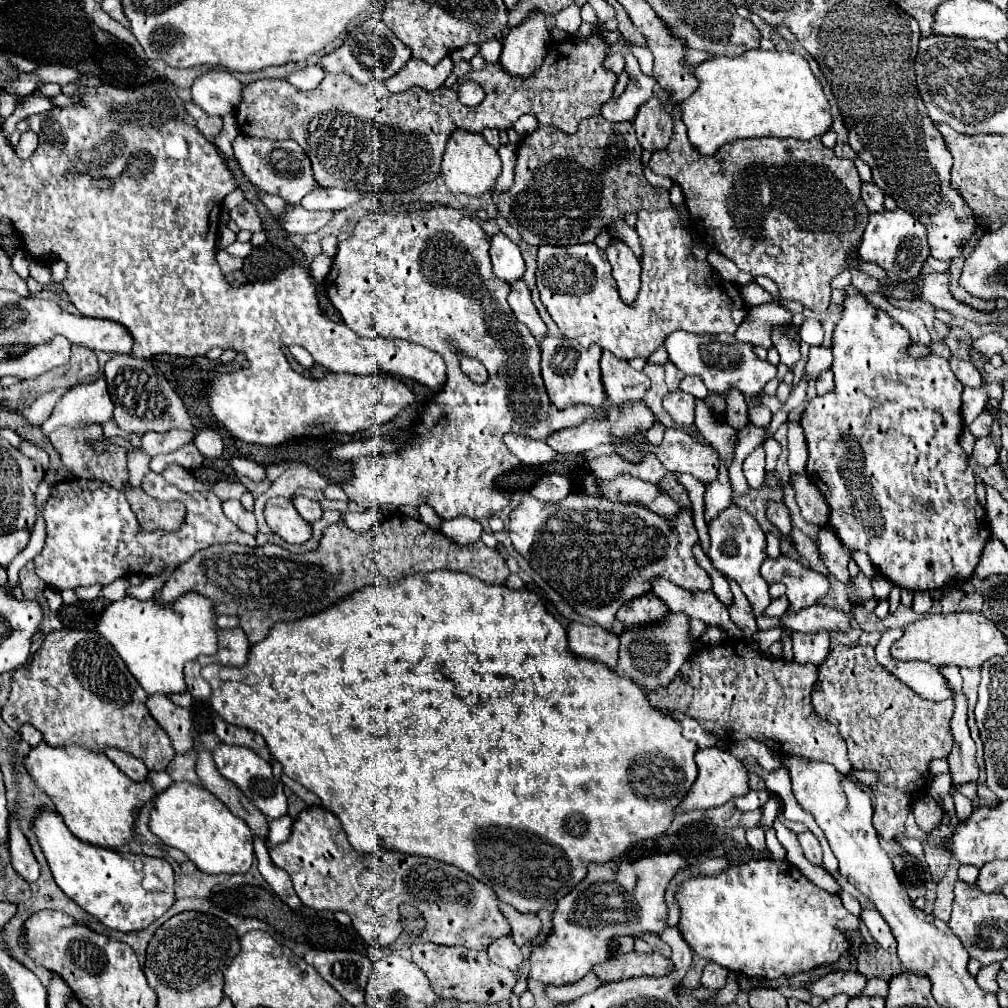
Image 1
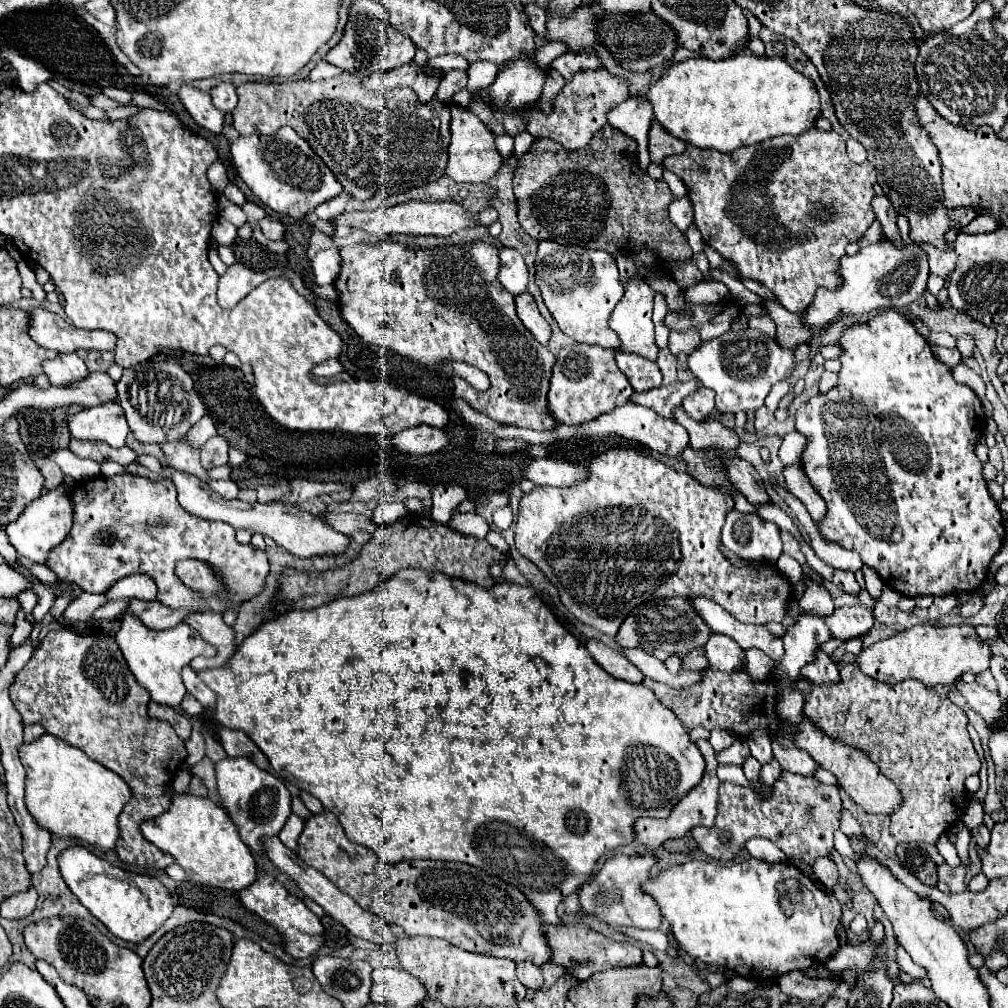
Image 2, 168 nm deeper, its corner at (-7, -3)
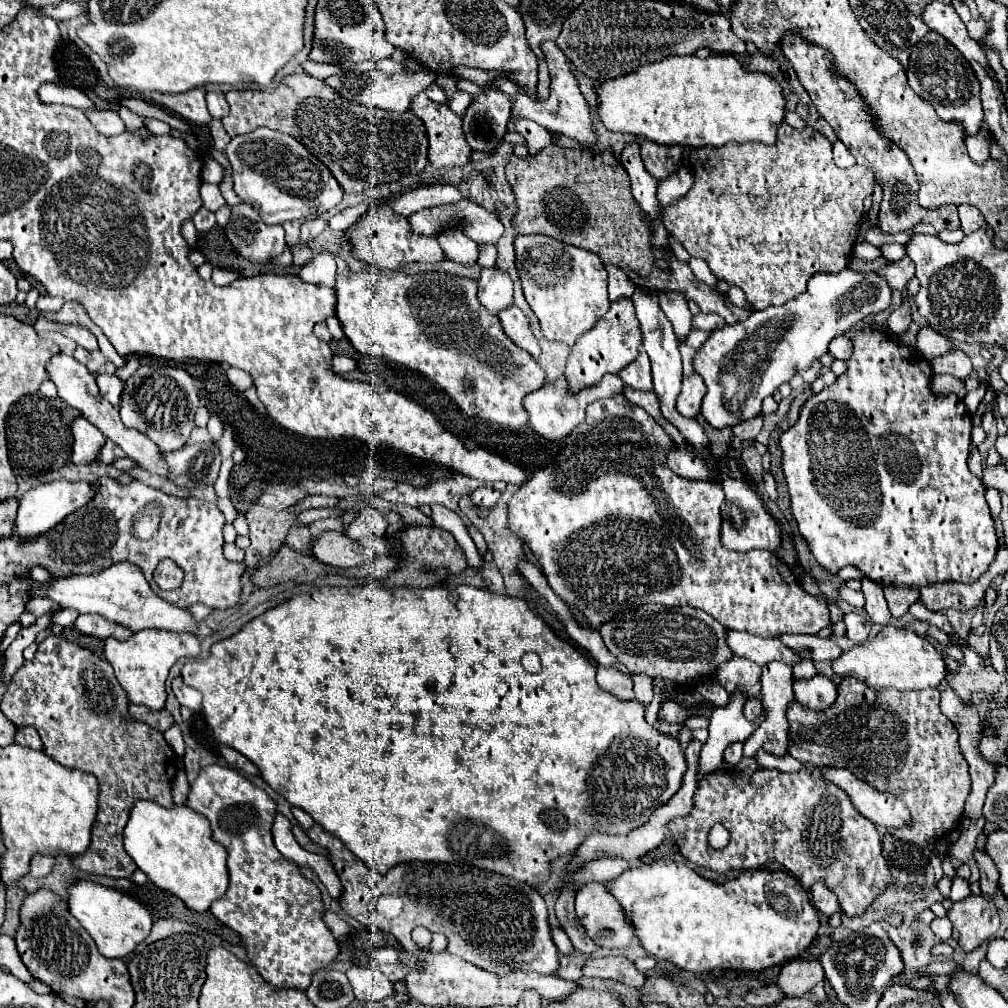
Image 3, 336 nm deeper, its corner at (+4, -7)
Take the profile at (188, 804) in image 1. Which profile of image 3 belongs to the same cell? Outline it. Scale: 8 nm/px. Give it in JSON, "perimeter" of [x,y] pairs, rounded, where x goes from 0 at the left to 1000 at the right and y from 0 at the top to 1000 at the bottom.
{"perimeter":[[[137,795],[123,820],[123,842],[147,872],[175,888],[192,904],[206,904],[226,880],[226,844],[208,830],[208,816],[187,799],[163,803],[151,795]]]}

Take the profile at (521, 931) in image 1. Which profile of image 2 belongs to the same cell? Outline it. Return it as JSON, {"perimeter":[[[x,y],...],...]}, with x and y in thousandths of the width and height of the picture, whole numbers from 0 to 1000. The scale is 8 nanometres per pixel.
{"perimeter":[[[541,918],[541,926],[545,932],[545,938],[549,939],[549,955],[561,959],[563,963],[568,965],[574,973],[584,971],[588,965],[598,963],[598,961],[610,961],[610,959],[632,959],[638,955],[636,941],[624,936],[614,936],[608,932],[602,932],[578,918],[559,918],[559,920],[549,920]]]}

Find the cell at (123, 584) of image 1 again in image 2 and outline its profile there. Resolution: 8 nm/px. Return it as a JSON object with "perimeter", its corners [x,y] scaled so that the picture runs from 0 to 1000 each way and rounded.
{"perimeter":[[[80,588],[76,594],[68,598],[68,602],[63,606],[63,612],[68,616],[88,616],[90,608],[102,600],[106,594],[102,590],[90,590],[90,588]]]}

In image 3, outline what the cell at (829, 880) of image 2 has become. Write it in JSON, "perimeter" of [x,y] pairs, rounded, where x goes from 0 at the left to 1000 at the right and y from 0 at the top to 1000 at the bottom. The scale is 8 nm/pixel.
{"perimeter":[[[815,874],[808,876],[806,882],[804,882],[804,886],[806,886],[806,898],[808,898],[813,906],[817,906],[817,908],[827,908],[827,906],[833,904],[831,892],[829,892],[829,888],[823,884],[823,880],[819,880],[819,876],[815,876]]]}

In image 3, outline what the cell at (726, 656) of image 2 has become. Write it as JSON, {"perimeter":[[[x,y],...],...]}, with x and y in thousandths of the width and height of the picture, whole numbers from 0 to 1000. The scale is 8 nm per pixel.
{"perimeter":[[[730,650],[726,654],[722,654],[722,658],[712,662],[708,666],[708,672],[722,688],[728,688],[730,682],[732,684],[740,682],[740,686],[746,688],[746,691],[752,691],[752,688],[754,688],[754,684],[752,684],[754,662],[746,656],[734,654]]]}

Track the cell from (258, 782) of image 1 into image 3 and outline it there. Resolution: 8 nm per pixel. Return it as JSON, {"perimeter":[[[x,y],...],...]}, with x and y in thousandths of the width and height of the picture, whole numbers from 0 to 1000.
{"perimeter":[[[206,759],[188,779],[185,799],[208,814],[210,830],[226,842],[228,880],[222,890],[210,896],[210,908],[240,928],[254,963],[266,975],[306,981],[310,967],[335,947],[335,936],[319,914],[317,884],[270,836],[272,793],[236,765]]]}

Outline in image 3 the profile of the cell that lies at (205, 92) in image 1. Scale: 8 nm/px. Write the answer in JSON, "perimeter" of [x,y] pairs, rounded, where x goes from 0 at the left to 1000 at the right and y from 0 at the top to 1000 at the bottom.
{"perimeter":[[[208,90],[208,92],[204,92],[204,102],[206,102],[208,114],[214,116],[214,118],[224,116],[226,110],[228,110],[228,106],[226,106],[226,102],[224,102],[220,90]]]}

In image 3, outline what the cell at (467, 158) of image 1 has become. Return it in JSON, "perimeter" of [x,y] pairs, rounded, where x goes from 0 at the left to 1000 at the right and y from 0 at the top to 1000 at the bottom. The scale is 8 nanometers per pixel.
{"perimeter":[[[421,92],[409,98],[411,110],[425,130],[425,158],[431,166],[460,166],[466,162],[468,148],[458,130],[458,116],[450,114],[444,104],[427,100]]]}

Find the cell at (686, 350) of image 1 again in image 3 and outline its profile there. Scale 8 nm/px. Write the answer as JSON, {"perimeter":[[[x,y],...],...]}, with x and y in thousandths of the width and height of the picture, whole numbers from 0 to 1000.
{"perimeter":[[[839,265],[833,271],[806,273],[800,291],[792,293],[784,301],[748,309],[740,318],[732,318],[730,322],[720,322],[716,326],[706,328],[706,332],[692,346],[687,358],[688,370],[692,370],[702,384],[702,390],[696,398],[696,414],[706,424],[716,426],[716,424],[728,424],[732,418],[752,412],[758,394],[766,392],[776,380],[784,378],[788,370],[802,366],[806,358],[815,354],[829,332],[839,330],[843,324],[847,324],[863,311],[877,309],[883,303],[883,299],[885,299],[885,287],[877,275],[869,271],[851,271]]]}

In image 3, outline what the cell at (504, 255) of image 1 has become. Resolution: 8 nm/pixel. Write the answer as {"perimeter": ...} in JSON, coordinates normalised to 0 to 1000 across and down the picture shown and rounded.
{"perimeter":[[[494,265],[478,267],[478,273],[474,277],[474,297],[486,311],[494,311],[506,305],[508,293],[510,281],[502,269]]]}

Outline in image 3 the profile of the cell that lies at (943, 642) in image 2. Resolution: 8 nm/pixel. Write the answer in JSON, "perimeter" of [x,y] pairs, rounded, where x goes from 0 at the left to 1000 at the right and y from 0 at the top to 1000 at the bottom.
{"perimeter":[[[885,620],[875,622],[865,636],[847,640],[843,646],[835,648],[825,658],[825,664],[831,670],[849,672],[851,676],[859,678],[865,684],[885,682],[891,686],[897,686],[897,684],[917,686],[923,682],[933,682],[935,676],[938,674],[938,660],[935,656],[935,650],[927,644],[927,640],[905,624],[893,624]]]}

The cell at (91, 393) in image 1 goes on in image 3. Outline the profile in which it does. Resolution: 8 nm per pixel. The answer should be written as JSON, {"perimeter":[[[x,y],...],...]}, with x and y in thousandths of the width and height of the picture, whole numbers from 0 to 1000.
{"perimeter":[[[75,414],[71,418],[71,457],[73,459],[93,459],[97,447],[105,439],[105,434],[97,424],[93,424],[85,414]]]}

